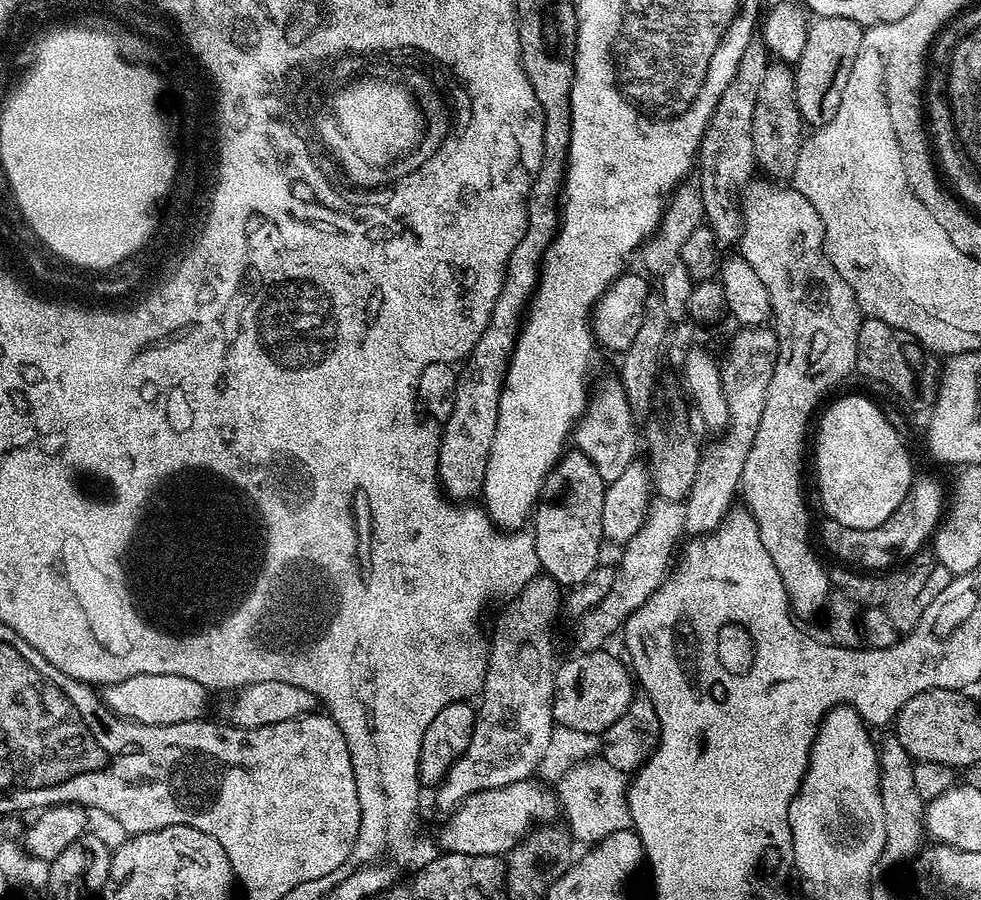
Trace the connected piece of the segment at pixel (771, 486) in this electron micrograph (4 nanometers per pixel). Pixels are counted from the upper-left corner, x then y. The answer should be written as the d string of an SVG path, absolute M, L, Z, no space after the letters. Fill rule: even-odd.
M768 178L763 179L753 179L743 190L742 213L744 229L738 241L738 252L746 262L750 262L750 267L758 274L759 280L762 281L762 286L766 286L766 294L770 294L772 320L774 321L774 331L780 337L780 349L778 350L778 358L774 366L774 374L770 378L770 390L766 390L766 406L762 410L762 422L758 422L758 434L750 446L750 454L746 454L746 466L742 470L742 478L740 479L740 492L742 493L742 500L744 496L745 502L748 503L745 504L747 511L751 512L756 520L758 530L762 534L762 546L766 546L766 554L770 554L770 558L774 561L774 566L778 566L778 578L782 578L782 586L786 586L788 606L792 610L793 617L797 621L812 620L819 612L821 615L827 609L830 587L828 588L828 572L824 569L823 562L816 557L816 552L812 549L812 540L808 537L808 504L804 501L804 439L807 436L809 439L810 428L808 432L808 423L811 422L812 415L814 415L813 420L817 415L818 409L821 407L820 399L831 388L841 387L845 383L844 379L842 379L842 374L846 374L846 370L854 370L856 367L856 360L850 360L850 358L856 358L856 350L850 350L850 348L856 348L860 322L852 324L852 322L844 320L842 312L836 314L836 298L832 298L832 304L830 304L830 298L826 298L826 292L822 292L822 290L830 290L830 278L836 281L839 279L839 276L833 270L832 264L824 252L824 227L814 210L814 206L810 206L810 202L806 202L806 198L802 198L802 194L796 187L785 186L783 183L773 182Z

